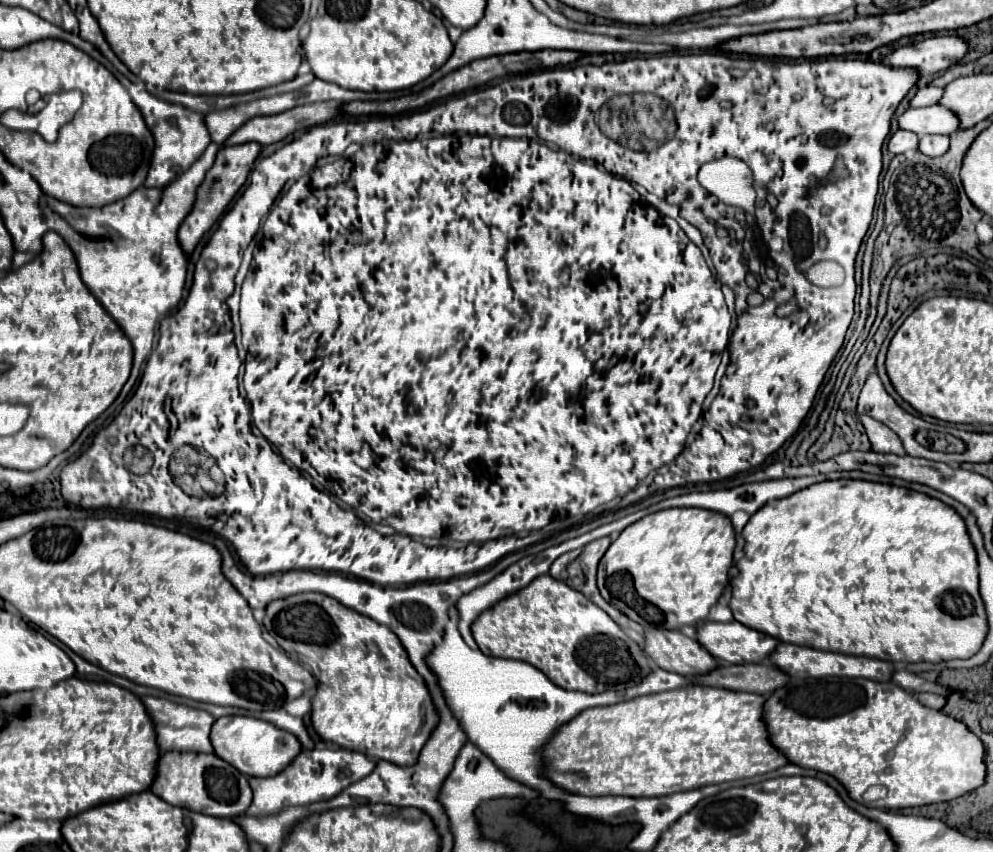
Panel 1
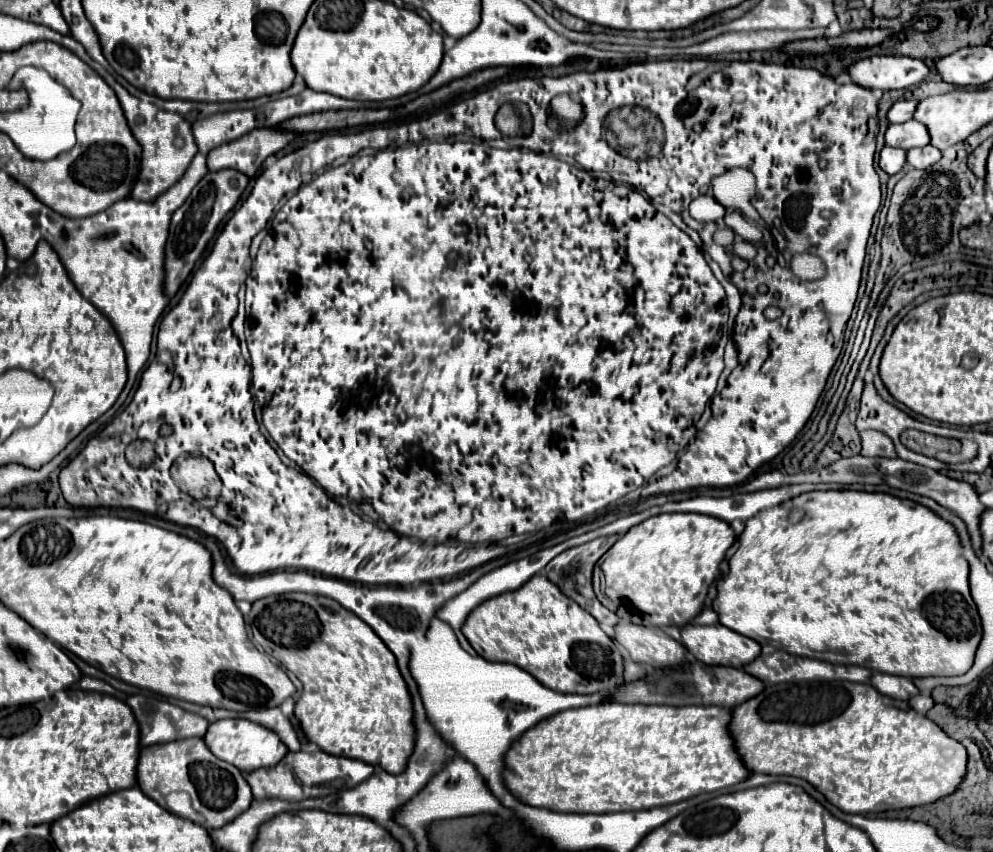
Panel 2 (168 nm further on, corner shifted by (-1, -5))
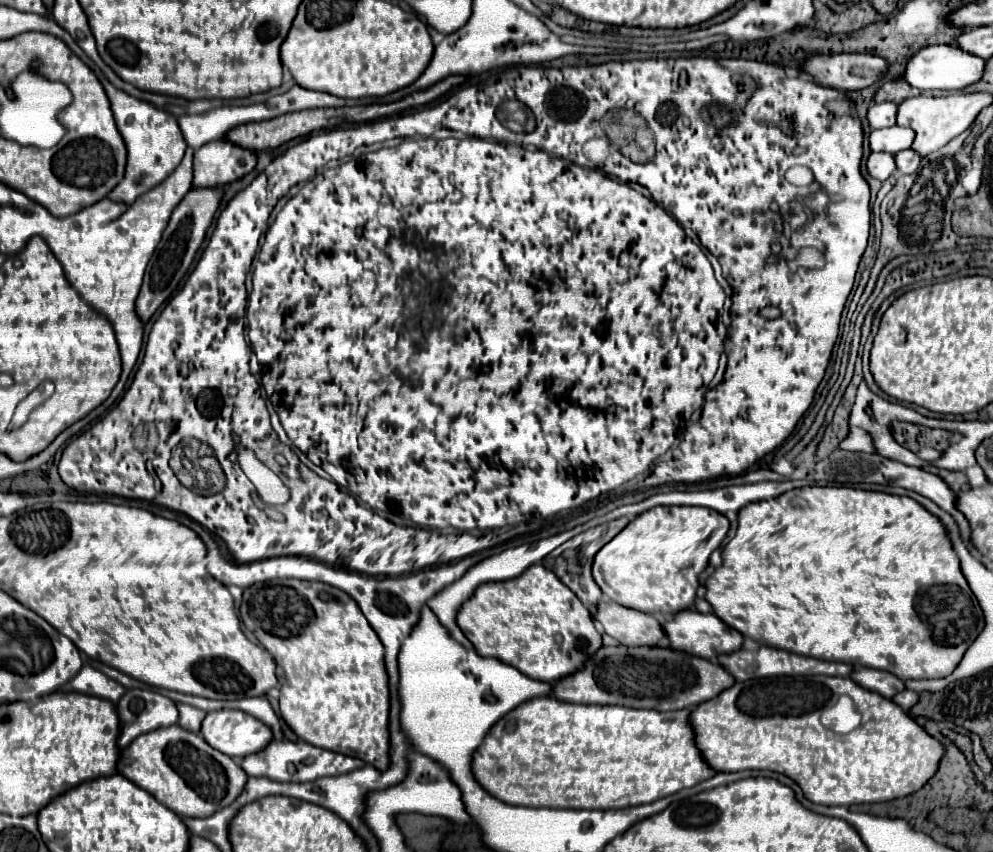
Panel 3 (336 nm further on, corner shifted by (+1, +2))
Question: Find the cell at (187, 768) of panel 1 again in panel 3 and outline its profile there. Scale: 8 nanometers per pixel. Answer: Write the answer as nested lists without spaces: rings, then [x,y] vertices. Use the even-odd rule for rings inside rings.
[[[169,726],[141,734],[123,750],[119,760],[119,774],[153,794],[161,804],[181,818],[205,818],[229,806],[245,788],[249,776],[229,756],[209,748],[203,736]]]

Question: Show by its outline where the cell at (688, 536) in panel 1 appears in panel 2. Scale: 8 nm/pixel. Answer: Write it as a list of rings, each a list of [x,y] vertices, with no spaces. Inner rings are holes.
[[[663,513],[649,517],[619,537],[597,561],[593,571],[595,595],[619,621],[651,627],[683,627],[699,615],[709,583],[717,577],[719,563],[733,541],[735,533],[723,519],[699,513]]]

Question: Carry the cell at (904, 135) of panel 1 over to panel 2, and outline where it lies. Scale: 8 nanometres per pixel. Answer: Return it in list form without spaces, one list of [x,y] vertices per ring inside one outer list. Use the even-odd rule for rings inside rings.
[[[883,147],[881,157],[879,157],[879,167],[887,173],[887,175],[895,175],[903,169],[905,165],[905,151],[893,149],[893,147]]]

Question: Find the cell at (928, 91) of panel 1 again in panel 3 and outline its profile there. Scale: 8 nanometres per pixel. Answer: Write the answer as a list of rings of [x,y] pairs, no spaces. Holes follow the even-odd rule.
[[[881,102],[881,104],[873,104],[869,108],[869,124],[871,128],[883,128],[883,126],[893,126],[897,122],[897,104],[895,102]]]

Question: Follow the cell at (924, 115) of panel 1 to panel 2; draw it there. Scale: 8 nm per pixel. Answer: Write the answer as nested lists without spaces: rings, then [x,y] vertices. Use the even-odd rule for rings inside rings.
[[[913,119],[899,125],[889,125],[885,131],[885,147],[899,147],[903,151],[909,151],[913,147],[925,145],[929,145],[927,129]]]

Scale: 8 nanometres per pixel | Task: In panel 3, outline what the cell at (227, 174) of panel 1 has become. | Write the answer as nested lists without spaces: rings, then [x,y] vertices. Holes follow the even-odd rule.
[[[193,188],[185,194],[181,204],[173,210],[173,216],[163,232],[163,238],[155,250],[155,254],[149,260],[149,266],[145,270],[145,280],[137,298],[137,314],[143,322],[147,322],[155,310],[175,292],[181,278],[187,274],[199,246],[205,240],[205,232],[213,222],[213,216],[219,208],[219,202],[223,198],[223,188],[201,188],[201,192],[193,192]]]

